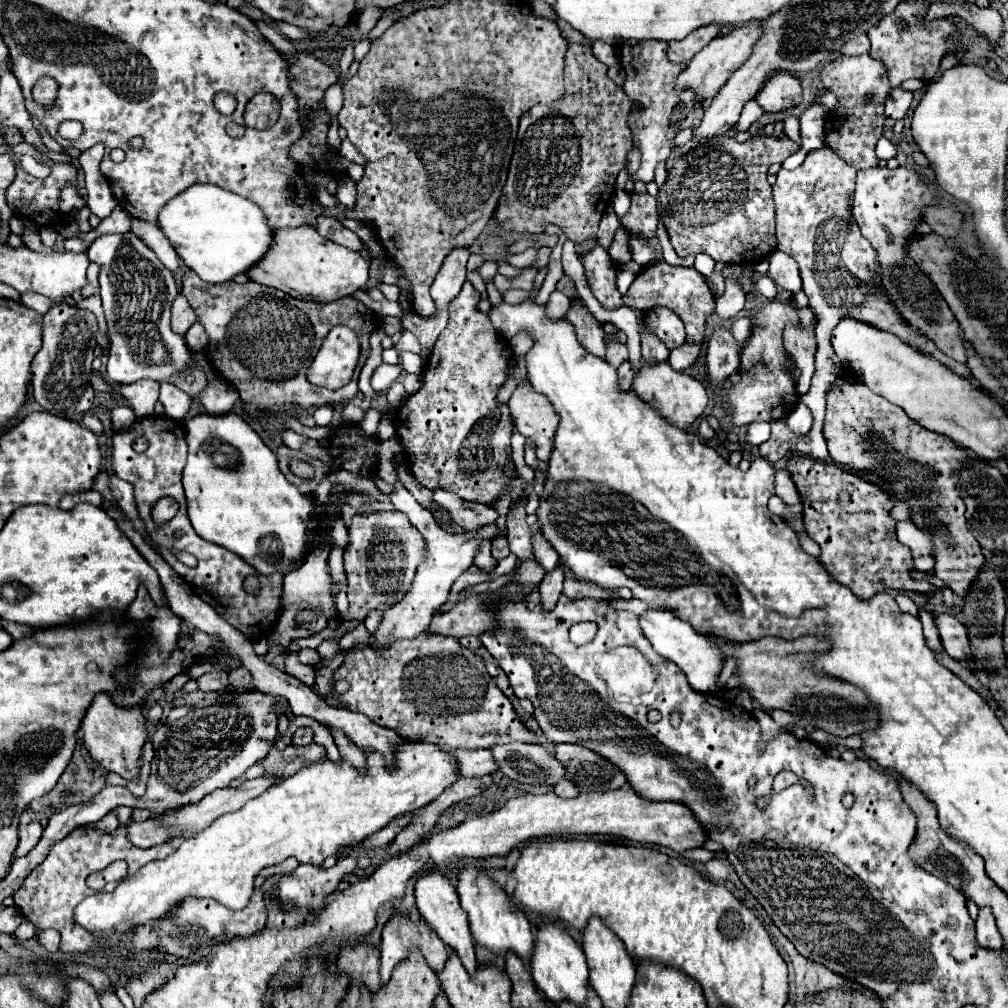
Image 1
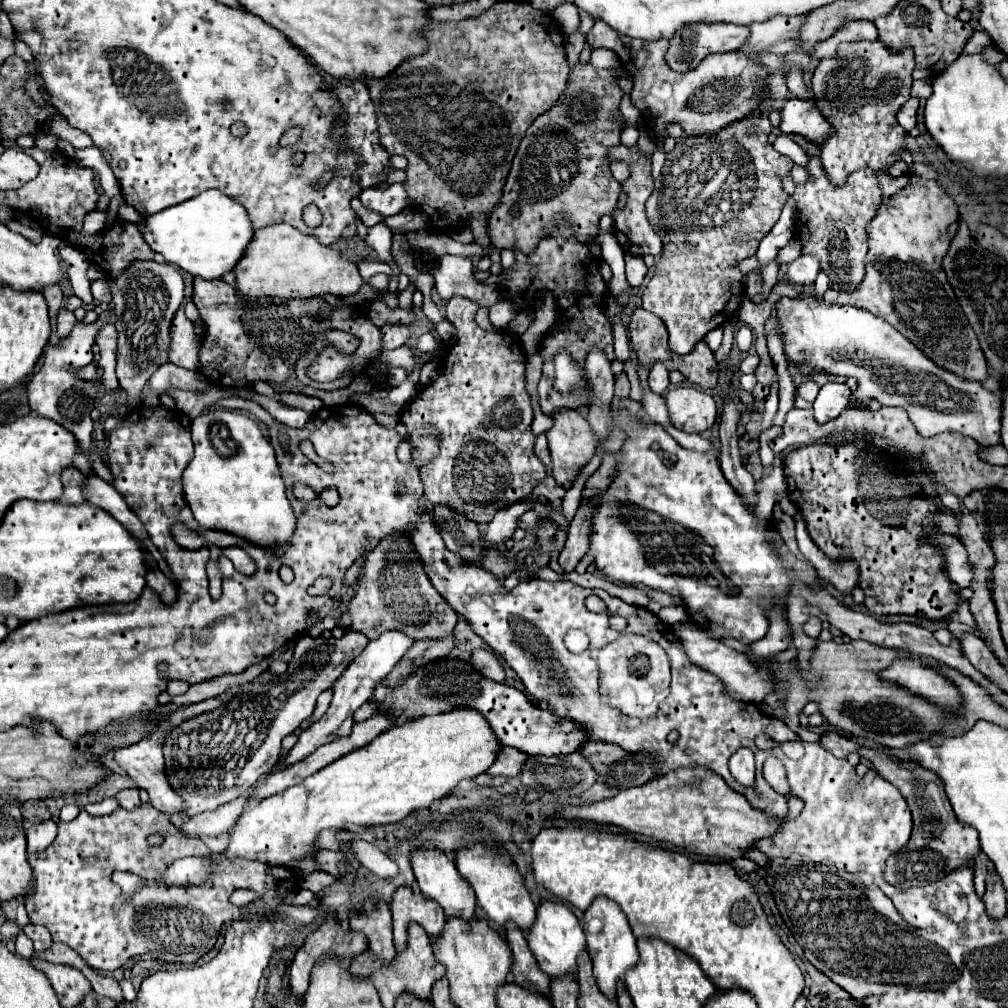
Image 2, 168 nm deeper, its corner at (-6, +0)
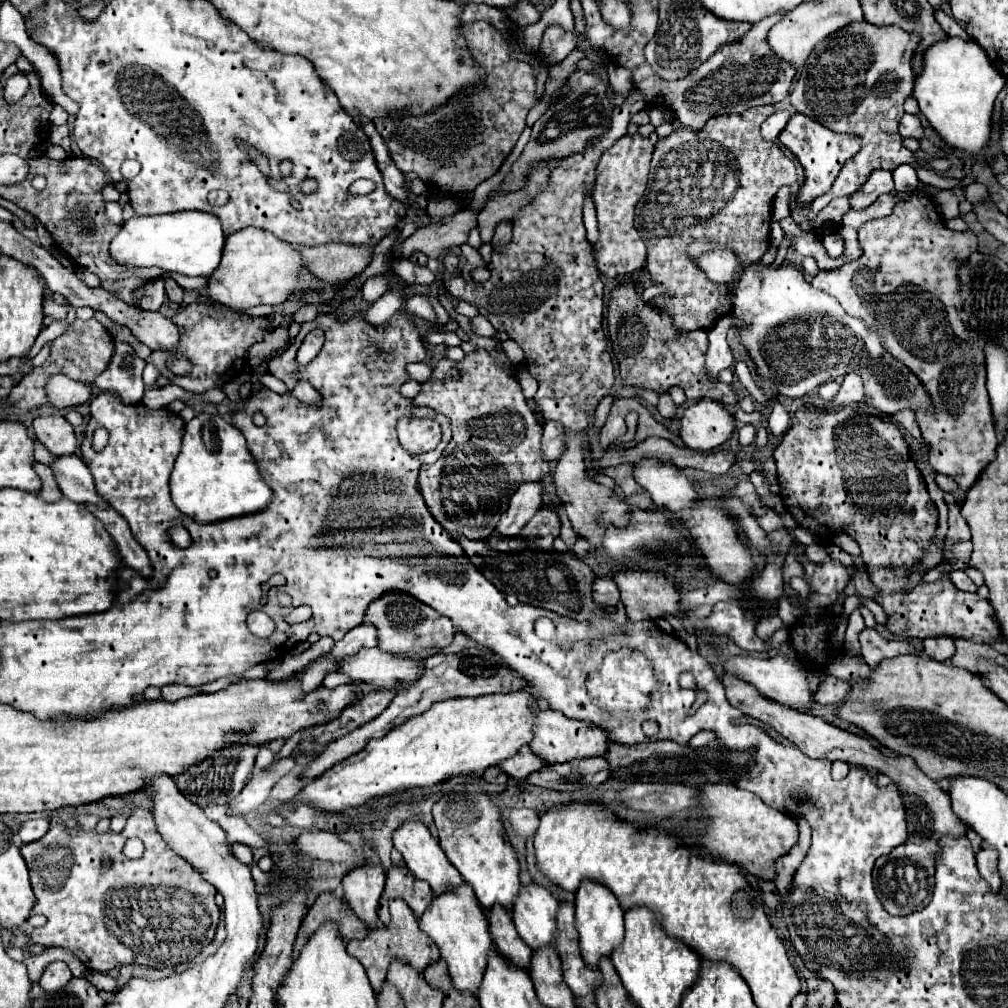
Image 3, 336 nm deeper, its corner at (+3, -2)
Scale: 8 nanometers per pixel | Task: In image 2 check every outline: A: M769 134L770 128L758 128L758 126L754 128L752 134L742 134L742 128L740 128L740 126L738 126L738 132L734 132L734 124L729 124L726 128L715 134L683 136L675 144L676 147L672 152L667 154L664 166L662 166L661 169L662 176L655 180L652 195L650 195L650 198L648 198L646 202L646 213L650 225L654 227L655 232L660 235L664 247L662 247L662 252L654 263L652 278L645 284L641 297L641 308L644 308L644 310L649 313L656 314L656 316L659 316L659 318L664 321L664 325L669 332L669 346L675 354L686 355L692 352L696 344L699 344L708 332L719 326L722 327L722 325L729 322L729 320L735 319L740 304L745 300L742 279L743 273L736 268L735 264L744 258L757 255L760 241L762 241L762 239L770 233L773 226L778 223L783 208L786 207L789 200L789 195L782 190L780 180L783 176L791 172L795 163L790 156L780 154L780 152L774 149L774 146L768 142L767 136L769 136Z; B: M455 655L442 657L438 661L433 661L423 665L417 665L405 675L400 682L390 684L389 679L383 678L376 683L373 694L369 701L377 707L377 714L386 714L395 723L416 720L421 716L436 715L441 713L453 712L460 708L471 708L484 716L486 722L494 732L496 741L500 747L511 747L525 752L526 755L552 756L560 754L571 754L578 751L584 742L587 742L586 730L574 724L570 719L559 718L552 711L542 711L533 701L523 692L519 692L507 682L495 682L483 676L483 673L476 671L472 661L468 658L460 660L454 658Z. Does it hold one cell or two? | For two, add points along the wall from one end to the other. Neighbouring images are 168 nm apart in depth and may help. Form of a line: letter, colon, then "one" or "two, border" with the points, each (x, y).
A: one
B: one

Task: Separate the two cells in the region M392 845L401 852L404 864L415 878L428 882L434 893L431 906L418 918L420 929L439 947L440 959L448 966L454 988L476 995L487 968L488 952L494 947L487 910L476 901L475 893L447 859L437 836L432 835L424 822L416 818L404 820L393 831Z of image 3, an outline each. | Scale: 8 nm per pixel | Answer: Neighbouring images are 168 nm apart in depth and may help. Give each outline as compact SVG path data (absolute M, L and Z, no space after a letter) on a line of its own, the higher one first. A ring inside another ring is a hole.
M416 818L404 820L401 826L393 831L392 845L401 852L404 864L408 866L415 878L431 885L434 896L446 893L447 890L458 889L459 885L464 882L461 874L441 849L437 836L432 835L430 829L421 820Z
M464 881L458 889L434 896L431 906L418 921L423 933L428 934L439 947L440 959L448 966L454 988L476 995L487 968L488 952L494 947L494 943L489 935L487 910L476 901L470 886Z

